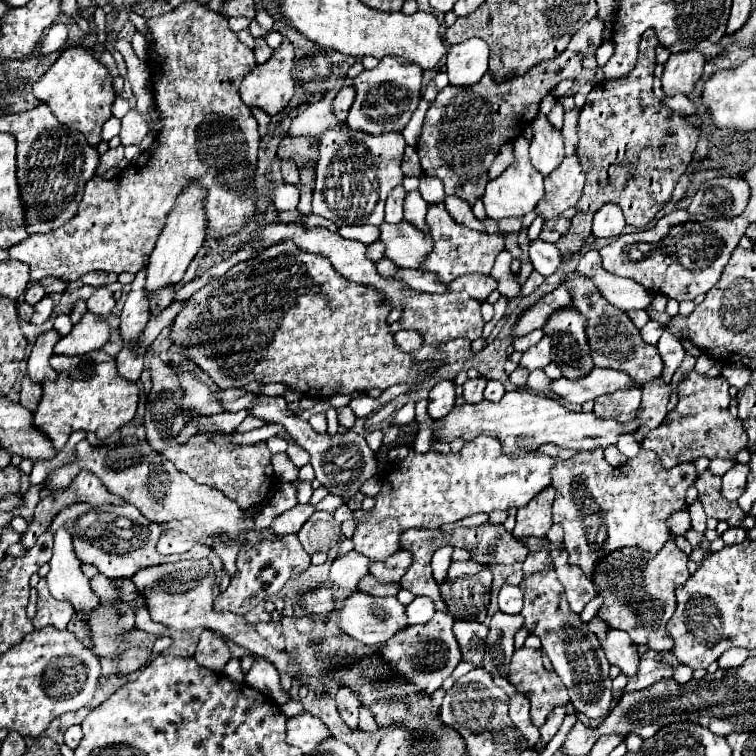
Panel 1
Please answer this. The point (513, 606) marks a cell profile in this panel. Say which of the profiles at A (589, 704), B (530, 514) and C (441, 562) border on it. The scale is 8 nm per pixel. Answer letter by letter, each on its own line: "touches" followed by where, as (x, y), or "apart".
A: touches (523, 598)
B: apart
C: apart

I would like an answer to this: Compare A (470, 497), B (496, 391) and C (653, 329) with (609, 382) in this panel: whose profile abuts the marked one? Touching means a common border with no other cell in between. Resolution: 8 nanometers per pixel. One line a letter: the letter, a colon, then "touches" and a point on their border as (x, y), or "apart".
A: apart
B: apart
C: apart

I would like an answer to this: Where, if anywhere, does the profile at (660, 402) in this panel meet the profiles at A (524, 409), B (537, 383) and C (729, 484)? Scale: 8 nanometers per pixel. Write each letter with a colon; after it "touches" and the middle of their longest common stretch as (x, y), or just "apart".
A: touches (639, 426)
B: apart
C: apart

